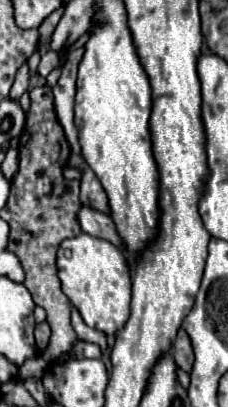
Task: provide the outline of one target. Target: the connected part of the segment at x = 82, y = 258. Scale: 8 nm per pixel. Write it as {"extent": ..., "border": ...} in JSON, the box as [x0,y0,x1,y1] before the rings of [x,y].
{"extent":[57,234,131,334],"border":[[[79,234],[61,242],[57,268],[65,296],[81,312],[87,326],[105,334],[115,334],[125,326],[131,314],[131,268],[123,250],[107,240]]]}

